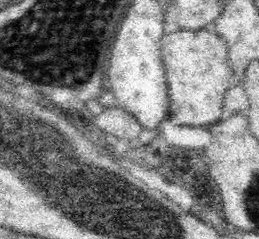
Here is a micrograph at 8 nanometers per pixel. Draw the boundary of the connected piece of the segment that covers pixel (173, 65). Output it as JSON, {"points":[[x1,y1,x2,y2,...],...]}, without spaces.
{"points":[[206,28,177,30,162,37,161,51,171,108,169,119,176,125,189,127,204,127,218,122,226,113,224,93,236,83,228,61,228,42,216,31]]}

